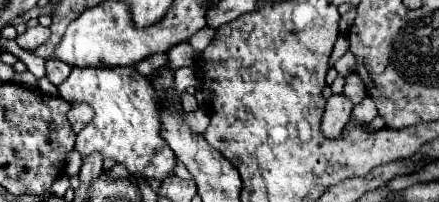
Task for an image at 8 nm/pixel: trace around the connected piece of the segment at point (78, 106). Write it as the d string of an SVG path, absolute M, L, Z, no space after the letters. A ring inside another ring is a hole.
M74 103L72 109L68 111L68 121L72 123L72 129L78 133L90 119L92 119L92 111L86 103Z

